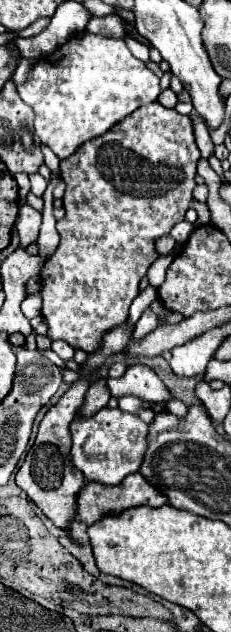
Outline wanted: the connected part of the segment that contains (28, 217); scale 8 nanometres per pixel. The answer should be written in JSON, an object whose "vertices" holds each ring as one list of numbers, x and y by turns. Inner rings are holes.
{"vertices":[[23,204,19,208,19,218,17,218,17,232,19,232,19,248,27,248,29,244,33,244,39,236,39,226,41,226,41,214,37,210,33,210,29,204]]}

